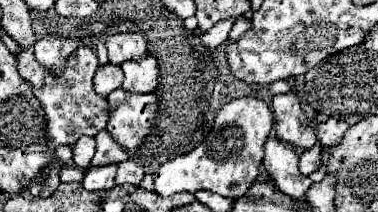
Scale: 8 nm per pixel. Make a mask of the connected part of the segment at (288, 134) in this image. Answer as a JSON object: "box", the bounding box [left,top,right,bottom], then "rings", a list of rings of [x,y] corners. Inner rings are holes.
{"box":[271,77,317,149],"rings":[[[287,77],[287,83],[291,91],[283,95],[273,95],[273,101],[271,101],[271,111],[275,117],[275,133],[281,141],[293,147],[299,147],[299,149],[313,147],[317,143],[317,137],[307,127],[301,101],[295,91],[295,77]]]}

